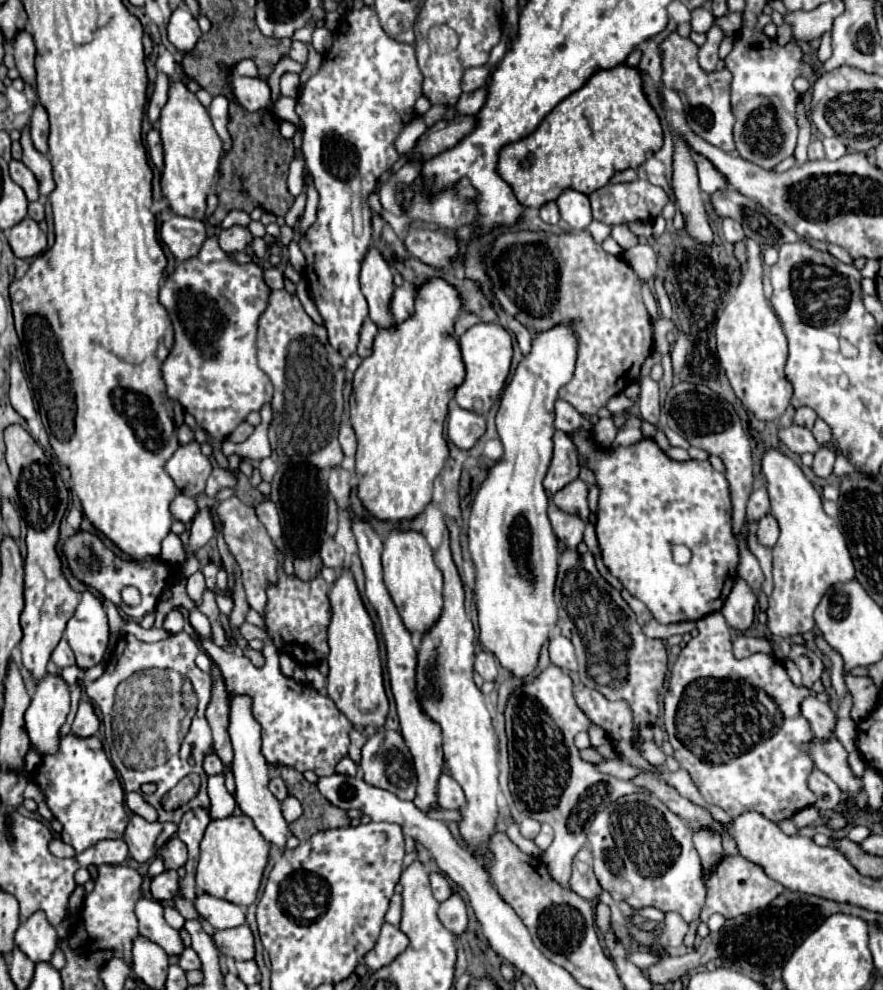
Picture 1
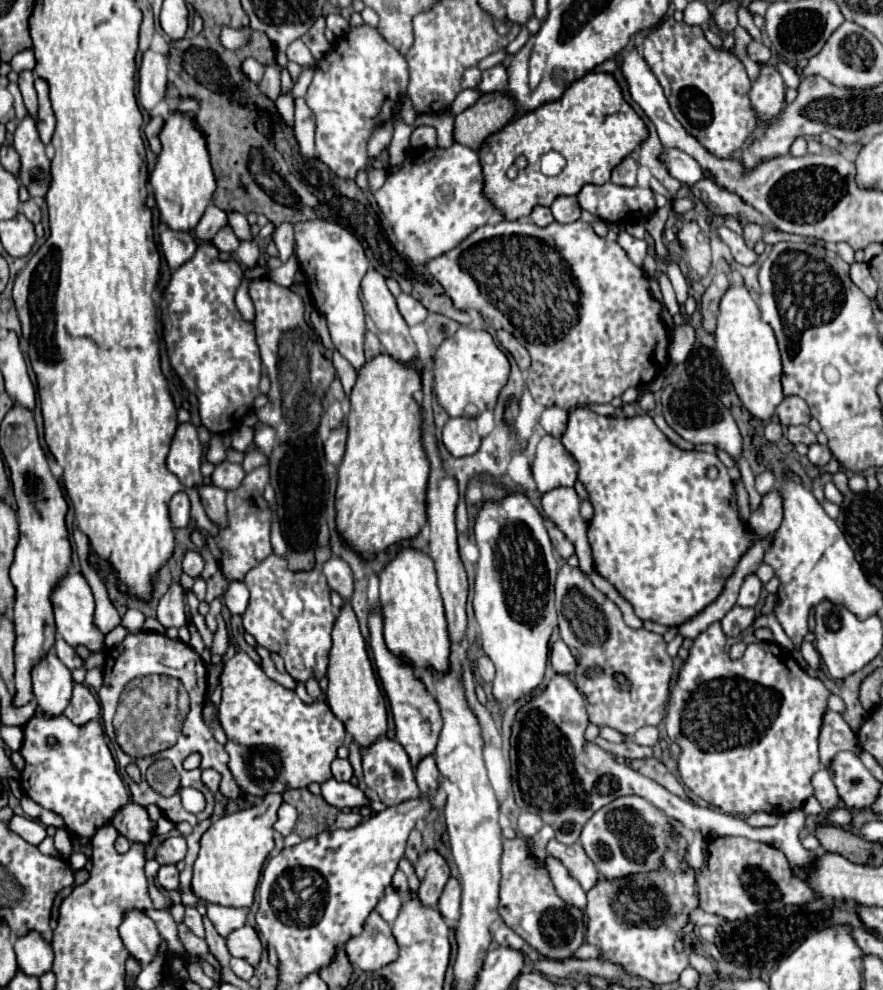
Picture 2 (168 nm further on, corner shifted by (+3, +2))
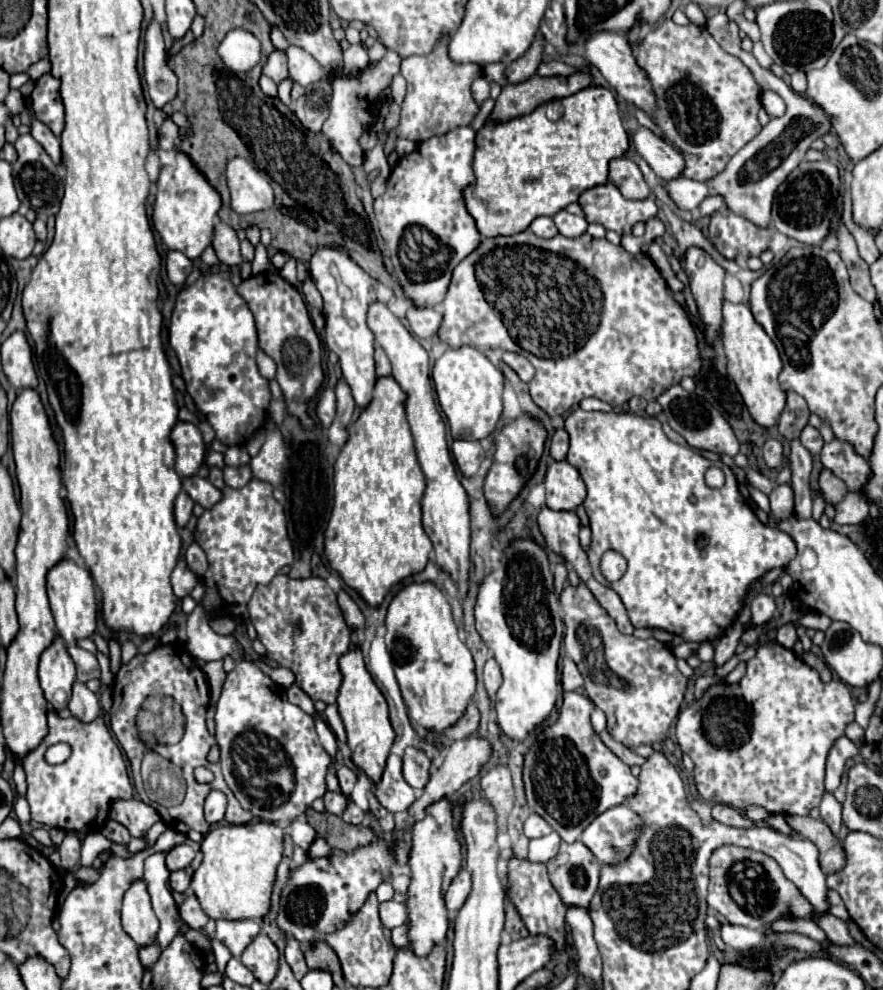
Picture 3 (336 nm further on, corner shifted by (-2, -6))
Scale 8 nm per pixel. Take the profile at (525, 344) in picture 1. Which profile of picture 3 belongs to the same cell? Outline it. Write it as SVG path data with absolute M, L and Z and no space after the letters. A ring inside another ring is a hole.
M503 352L503 362L509 364L509 366L519 374L519 378L521 378L523 382L531 382L531 378L535 376L533 364L531 364L525 356L521 356L521 354L517 354L517 352Z

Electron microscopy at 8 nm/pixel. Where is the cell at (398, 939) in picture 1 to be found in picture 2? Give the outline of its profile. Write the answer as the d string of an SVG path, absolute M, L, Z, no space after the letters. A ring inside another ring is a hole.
M372 910L358 936L352 936L344 950L352 966L360 970L380 970L398 958L398 944L390 932L388 922Z

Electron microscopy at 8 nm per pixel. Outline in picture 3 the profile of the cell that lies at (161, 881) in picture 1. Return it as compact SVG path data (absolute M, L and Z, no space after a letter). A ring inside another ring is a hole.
M183 868L183 870L171 872L171 878L169 878L171 890L175 890L175 892L187 892L189 884L191 884L191 876L193 876L191 868Z

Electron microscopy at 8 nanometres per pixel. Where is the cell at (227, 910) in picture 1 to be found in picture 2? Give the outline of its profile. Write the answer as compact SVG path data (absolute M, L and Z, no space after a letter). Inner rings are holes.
M208 904L208 918L218 930L222 938L226 938L232 930L238 930L246 924L246 910L244 908L230 908L230 906L218 906Z

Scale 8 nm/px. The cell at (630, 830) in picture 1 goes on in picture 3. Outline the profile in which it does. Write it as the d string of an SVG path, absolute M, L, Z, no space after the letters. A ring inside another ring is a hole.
M621 804L597 816L581 834L581 842L601 864L621 864L637 846L637 836L641 836L641 816Z

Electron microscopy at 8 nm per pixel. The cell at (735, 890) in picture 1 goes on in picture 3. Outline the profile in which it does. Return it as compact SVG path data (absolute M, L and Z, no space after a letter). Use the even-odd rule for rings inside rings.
M725 844L717 848L709 858L709 896L707 904L723 914L729 924L741 924L745 928L765 928L771 926L771 922L783 918L783 916L795 916L795 918L811 918L819 924L819 928L825 930L827 938L835 944L855 944L855 940L849 936L847 924L825 912L817 916L813 912L813 904L785 880L785 874L781 872L781 866L767 854L755 852L749 848Z

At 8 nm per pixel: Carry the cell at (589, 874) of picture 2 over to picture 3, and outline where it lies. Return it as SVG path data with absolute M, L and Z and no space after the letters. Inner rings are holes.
M561 842L559 854L547 862L549 878L567 906L589 906L599 884L599 862L581 842Z

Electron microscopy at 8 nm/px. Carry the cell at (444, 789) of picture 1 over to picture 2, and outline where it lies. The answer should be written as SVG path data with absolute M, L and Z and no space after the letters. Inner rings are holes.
M424 756L416 766L414 766L414 778L420 788L420 792L428 792L428 788L438 788L438 772L436 772L436 762L434 756Z

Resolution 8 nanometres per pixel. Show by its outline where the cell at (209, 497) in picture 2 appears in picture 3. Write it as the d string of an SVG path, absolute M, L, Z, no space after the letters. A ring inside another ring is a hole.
M201 476L185 478L183 490L193 498L193 502L201 504L203 508L213 508L213 504L221 502L221 496L223 496L223 492L219 488L215 488L209 480L205 480Z

